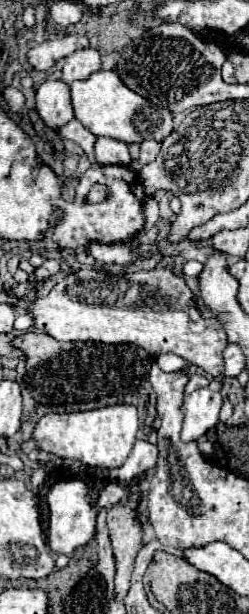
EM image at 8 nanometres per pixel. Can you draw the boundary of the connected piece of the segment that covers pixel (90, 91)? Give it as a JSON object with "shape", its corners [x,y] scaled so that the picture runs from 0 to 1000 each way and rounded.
{"shape":[[[398,114],[349,130],[285,137],[285,166],[301,192],[382,221],[438,221],[502,235],[566,235],[574,228],[655,231],[695,215],[695,189],[679,179],[606,169],[558,153],[526,150],[462,114]]]}

